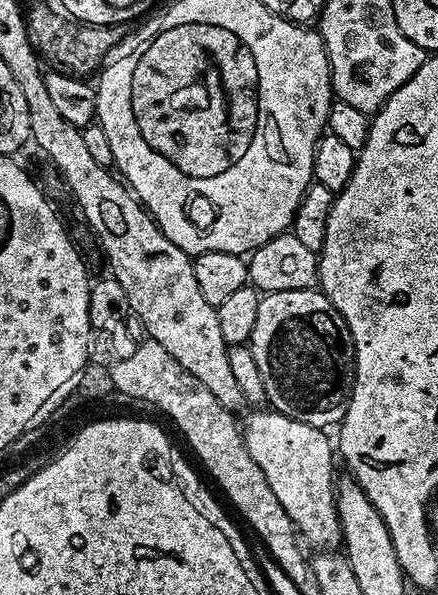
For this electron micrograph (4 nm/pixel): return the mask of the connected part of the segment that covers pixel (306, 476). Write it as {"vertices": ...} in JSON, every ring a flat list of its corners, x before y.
{"vertices":[[255,410,251,417,247,420,247,428,242,429,243,440,247,443,249,454,253,458,253,462,257,462,257,466,261,466,261,470,265,474,265,478,269,482,269,486,273,490,273,494,277,494,277,502,281,502,281,506,285,510,285,514,289,514,289,518,295,523,298,535,302,537,308,545,312,544,315,550,335,550,343,543,343,523,339,520,339,505,337,503,337,475,335,476,335,460,337,464,337,456,333,451,333,440,327,437,328,433,322,428,314,428,305,422,297,422,293,418,289,418,285,414,274,410]]}

